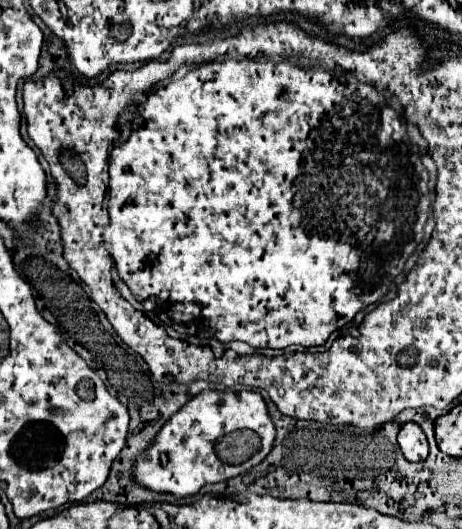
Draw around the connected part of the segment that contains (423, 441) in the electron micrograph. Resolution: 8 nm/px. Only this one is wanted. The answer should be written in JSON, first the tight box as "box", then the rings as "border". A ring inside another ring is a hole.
{"box":[399,423,429,461],"border":[[[405,423],[399,431],[399,447],[407,461],[425,461],[429,455],[429,445],[423,429],[417,423]]]}

